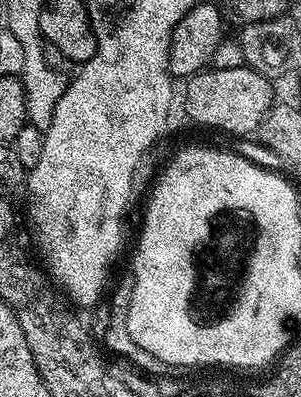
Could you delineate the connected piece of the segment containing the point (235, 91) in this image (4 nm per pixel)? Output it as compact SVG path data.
M208 67L196 76L190 77L187 84L187 112L195 124L203 128L216 128L219 132L228 132L231 136L247 136L256 131L267 117L267 111L273 107L272 81L257 70L249 67L234 68L233 70L217 70Z

